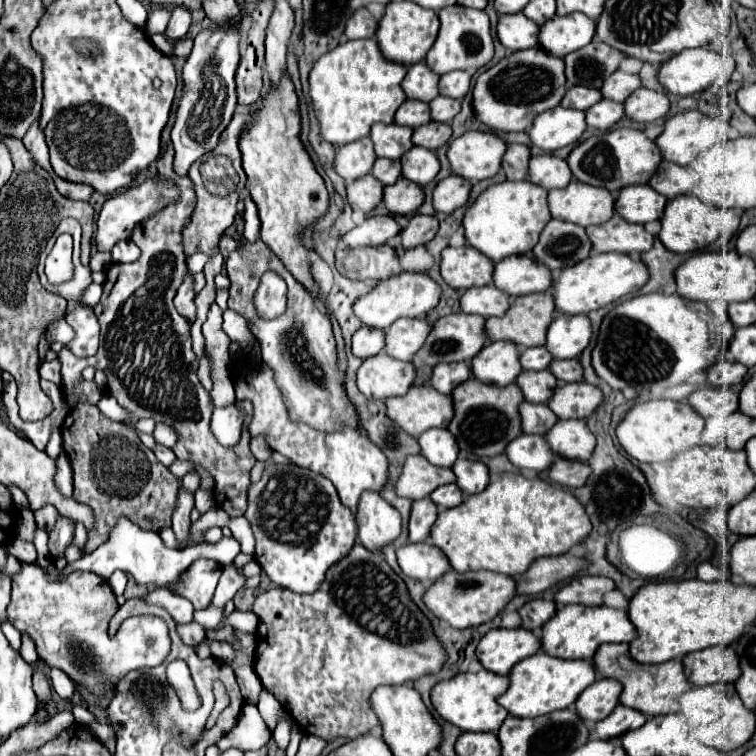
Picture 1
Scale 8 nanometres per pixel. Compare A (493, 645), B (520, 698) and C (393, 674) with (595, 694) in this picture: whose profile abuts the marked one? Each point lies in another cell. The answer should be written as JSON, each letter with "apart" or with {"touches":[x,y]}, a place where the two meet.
{"A":"apart","B":{"touches":[583,690]},"C":"apart"}

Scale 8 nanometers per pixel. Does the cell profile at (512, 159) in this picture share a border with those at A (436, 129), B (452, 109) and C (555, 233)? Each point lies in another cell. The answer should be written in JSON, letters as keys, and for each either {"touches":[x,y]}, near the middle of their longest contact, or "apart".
{"A":"apart","B":"apart","C":"apart"}

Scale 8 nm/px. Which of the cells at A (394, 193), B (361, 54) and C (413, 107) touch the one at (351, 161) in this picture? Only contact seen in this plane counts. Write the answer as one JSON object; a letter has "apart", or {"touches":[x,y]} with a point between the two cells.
{"A":"apart","B":{"touches":[353,140]},"C":"apart"}

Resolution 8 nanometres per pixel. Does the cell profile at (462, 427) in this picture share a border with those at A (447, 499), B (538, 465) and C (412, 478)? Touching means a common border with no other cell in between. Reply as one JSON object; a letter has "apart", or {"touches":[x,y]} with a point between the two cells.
{"A":"apart","B":{"touches":[512,440]},"C":"apart"}

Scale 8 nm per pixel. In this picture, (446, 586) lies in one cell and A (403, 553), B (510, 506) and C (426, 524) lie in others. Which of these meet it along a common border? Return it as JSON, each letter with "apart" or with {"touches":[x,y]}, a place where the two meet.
{"A":{"touches":[439,577]},"B":{"touches":[485,570]},"C":"apart"}

